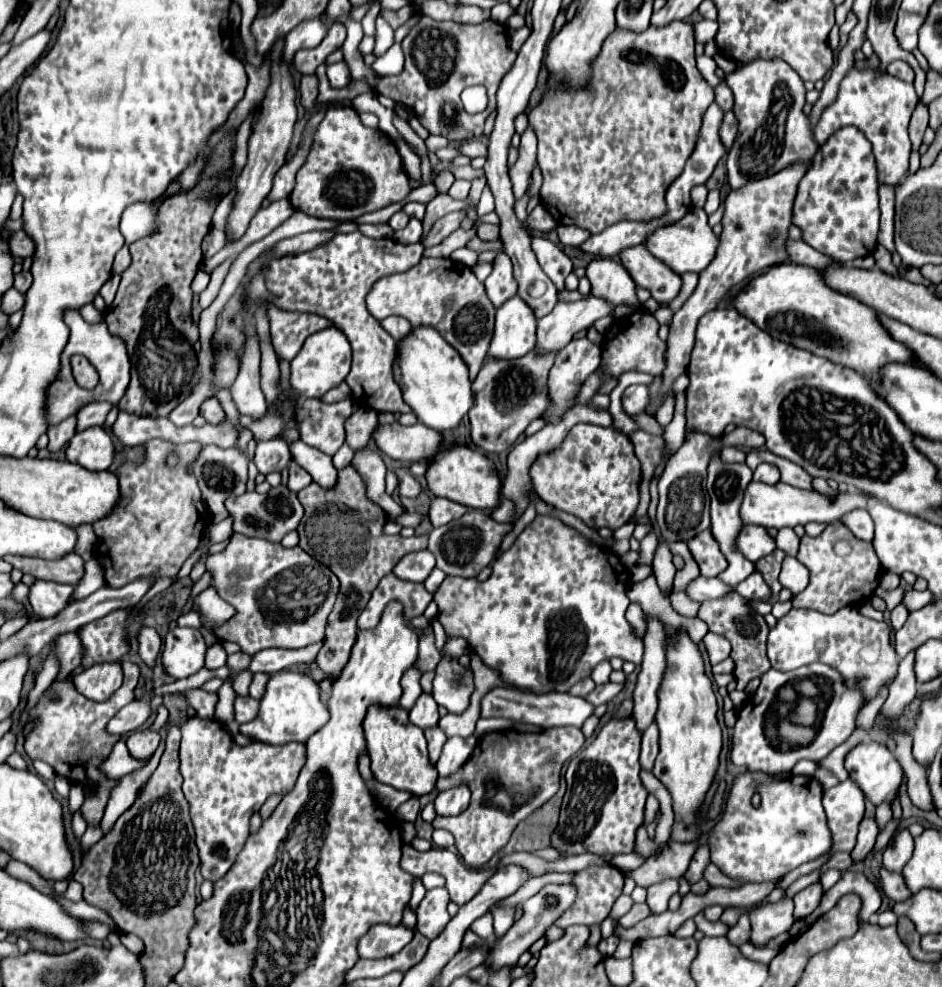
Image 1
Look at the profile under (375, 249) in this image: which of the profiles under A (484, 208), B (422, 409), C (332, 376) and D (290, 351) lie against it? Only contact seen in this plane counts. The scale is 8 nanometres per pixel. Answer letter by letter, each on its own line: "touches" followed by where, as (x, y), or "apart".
A: apart
B: touches (396, 381)
C: touches (350, 348)
D: touches (302, 312)

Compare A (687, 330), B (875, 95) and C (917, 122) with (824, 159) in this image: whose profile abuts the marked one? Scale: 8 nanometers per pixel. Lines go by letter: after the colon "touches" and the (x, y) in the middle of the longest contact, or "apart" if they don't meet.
A: touches (795, 195)
B: touches (866, 138)
C: apart

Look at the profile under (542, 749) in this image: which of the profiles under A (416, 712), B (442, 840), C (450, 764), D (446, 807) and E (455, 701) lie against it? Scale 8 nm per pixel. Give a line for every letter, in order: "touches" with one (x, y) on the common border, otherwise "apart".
A: apart
B: touches (448, 832)
C: touches (461, 764)
D: touches (469, 800)
E: apart

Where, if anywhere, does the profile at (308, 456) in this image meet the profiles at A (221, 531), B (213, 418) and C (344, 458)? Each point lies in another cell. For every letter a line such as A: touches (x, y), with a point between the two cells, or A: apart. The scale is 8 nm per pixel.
A: apart
B: apart
C: touches (333, 464)

